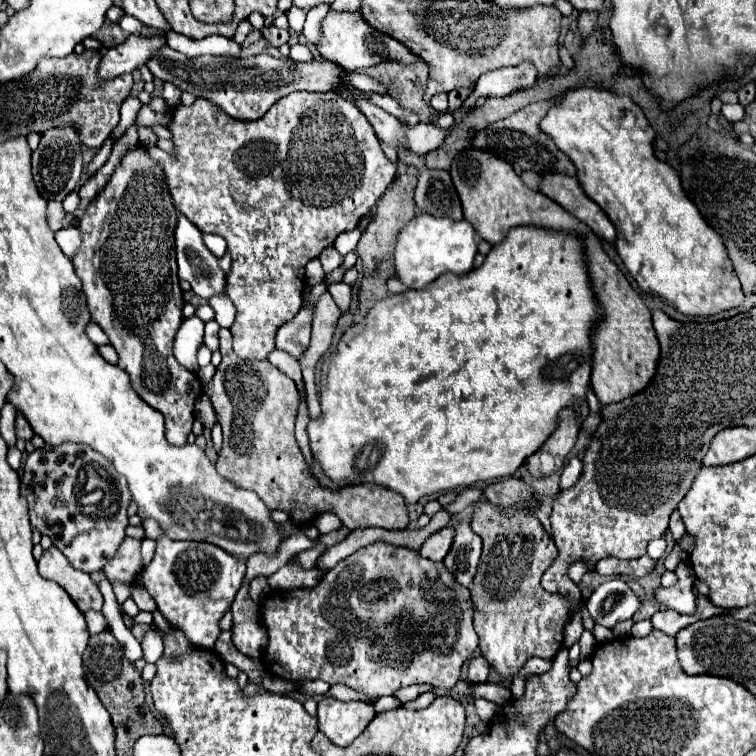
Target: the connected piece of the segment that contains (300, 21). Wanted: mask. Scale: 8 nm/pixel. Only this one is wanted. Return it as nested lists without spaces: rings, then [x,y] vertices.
[[[293,5],[286,14],[288,17],[289,27],[297,33],[302,32],[306,13],[302,9]]]

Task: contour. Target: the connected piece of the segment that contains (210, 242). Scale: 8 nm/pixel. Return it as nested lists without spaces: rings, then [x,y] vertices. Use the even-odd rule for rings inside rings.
[[[203,234],[203,242],[207,244],[207,248],[209,248],[217,258],[221,258],[221,256],[227,252],[225,240],[223,240],[221,236],[217,236],[217,234]]]

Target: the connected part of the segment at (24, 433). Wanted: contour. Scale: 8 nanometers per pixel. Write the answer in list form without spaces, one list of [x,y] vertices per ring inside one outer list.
[[[17,414],[17,422],[15,422],[15,426],[17,426],[17,438],[23,438],[23,440],[31,440],[33,438],[33,428],[27,424],[27,418],[23,416],[23,414]]]

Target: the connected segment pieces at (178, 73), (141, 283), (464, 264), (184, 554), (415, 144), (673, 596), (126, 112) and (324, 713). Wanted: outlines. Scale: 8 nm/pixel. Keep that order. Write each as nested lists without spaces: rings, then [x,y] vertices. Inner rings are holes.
[[[163,46],[163,48],[159,48],[157,54],[153,54],[147,60],[147,68],[151,70],[151,74],[155,78],[165,80],[165,82],[171,82],[171,84],[179,86],[181,90],[187,90],[195,98],[213,100],[229,116],[233,116],[237,120],[259,120],[259,118],[263,118],[265,112],[275,102],[279,102],[281,98],[285,98],[291,92],[297,92],[297,90],[305,90],[305,92],[329,92],[329,90],[337,90],[339,84],[343,84],[341,68],[335,66],[333,62],[313,60],[309,64],[299,64],[299,62],[293,62],[291,58],[273,58],[269,54],[239,56],[239,58],[231,58],[231,56],[199,56],[199,58],[187,58],[181,52],[175,52],[173,48]]]
[[[143,148],[131,150],[121,160],[121,166],[113,172],[107,186],[87,206],[85,216],[79,222],[79,228],[83,232],[83,246],[71,262],[77,276],[83,282],[83,292],[87,298],[91,320],[103,328],[103,332],[109,336],[109,344],[115,348],[119,356],[117,366],[129,374],[131,386],[137,392],[137,396],[165,416],[167,440],[173,446],[183,446],[195,420],[193,404],[197,396],[203,392],[203,386],[197,374],[177,364],[171,350],[175,334],[183,322],[181,310],[185,304],[183,292],[179,288],[175,262],[175,220],[177,210],[171,204],[171,196],[163,180],[161,168],[147,156]]]
[[[417,214],[401,232],[395,246],[397,276],[409,288],[425,288],[445,272],[467,274],[473,268],[477,254],[477,234],[467,220],[435,218],[431,214]]]
[[[161,534],[156,541],[156,550],[151,564],[141,572],[141,582],[149,594],[157,602],[157,610],[179,630],[185,632],[185,636],[191,640],[193,646],[197,648],[213,648],[215,640],[221,634],[219,620],[223,614],[231,608],[233,598],[241,586],[241,580],[245,576],[245,562],[229,556],[217,546],[211,546],[207,542],[175,542]]]
[[[355,96],[353,100],[357,102],[357,106],[361,108],[361,112],[371,122],[377,138],[383,144],[393,146],[395,150],[401,148],[401,146],[405,146],[413,154],[425,156],[427,152],[439,148],[443,144],[445,136],[447,136],[447,130],[439,128],[435,124],[419,122],[415,126],[407,126],[401,120],[397,120],[395,116],[387,114],[385,110],[381,110],[379,106],[371,104],[365,96]]]
[[[689,562],[679,564],[679,582],[671,588],[659,588],[657,590],[657,600],[663,602],[667,608],[677,610],[681,614],[691,614],[695,612],[697,596],[693,594],[693,568]]]
[[[129,96],[129,98],[121,104],[121,122],[119,122],[119,126],[111,132],[111,136],[115,136],[115,140],[121,138],[123,132],[125,132],[125,128],[129,128],[129,126],[135,122],[139,108],[141,108],[141,102],[139,102],[139,98],[133,98],[133,96]]]
[[[325,696],[317,704],[319,732],[323,732],[335,746],[349,746],[375,718],[373,704],[341,702]]]

